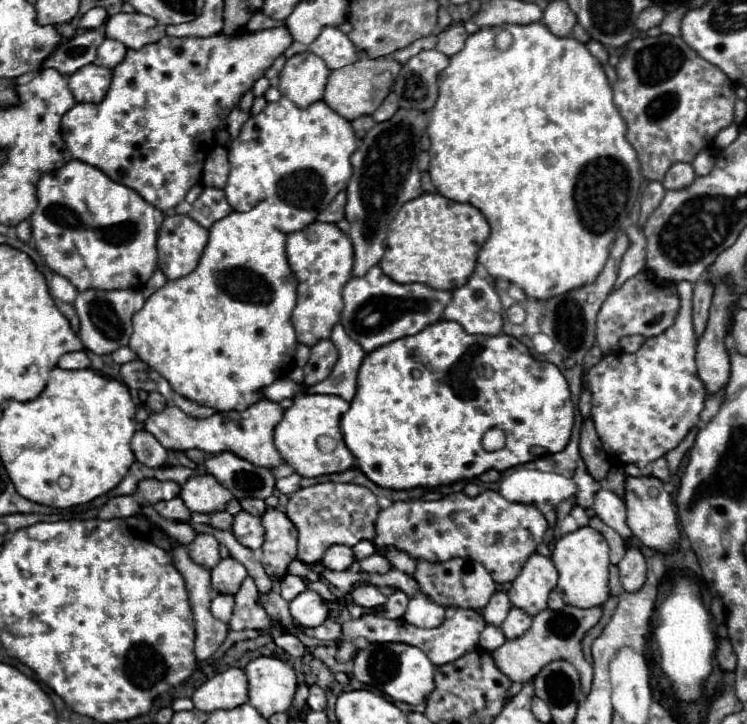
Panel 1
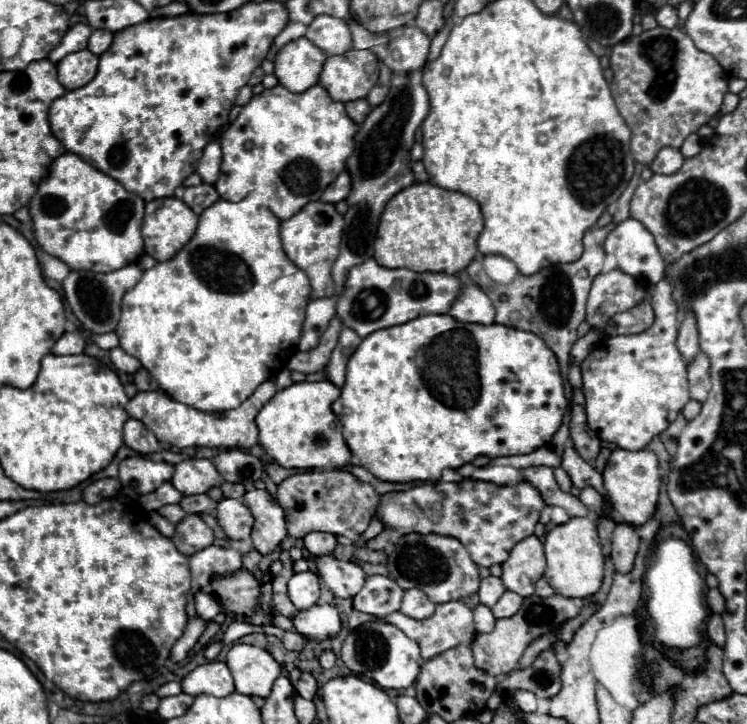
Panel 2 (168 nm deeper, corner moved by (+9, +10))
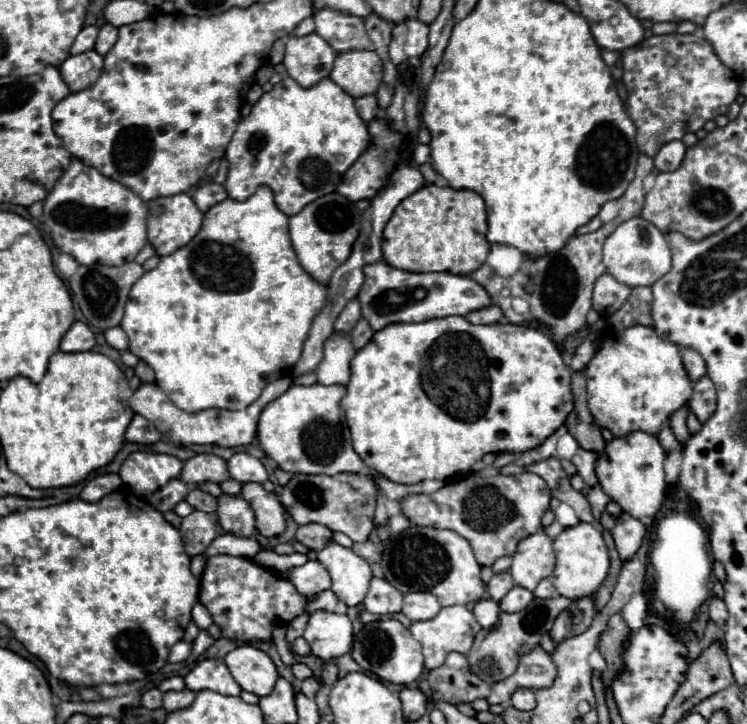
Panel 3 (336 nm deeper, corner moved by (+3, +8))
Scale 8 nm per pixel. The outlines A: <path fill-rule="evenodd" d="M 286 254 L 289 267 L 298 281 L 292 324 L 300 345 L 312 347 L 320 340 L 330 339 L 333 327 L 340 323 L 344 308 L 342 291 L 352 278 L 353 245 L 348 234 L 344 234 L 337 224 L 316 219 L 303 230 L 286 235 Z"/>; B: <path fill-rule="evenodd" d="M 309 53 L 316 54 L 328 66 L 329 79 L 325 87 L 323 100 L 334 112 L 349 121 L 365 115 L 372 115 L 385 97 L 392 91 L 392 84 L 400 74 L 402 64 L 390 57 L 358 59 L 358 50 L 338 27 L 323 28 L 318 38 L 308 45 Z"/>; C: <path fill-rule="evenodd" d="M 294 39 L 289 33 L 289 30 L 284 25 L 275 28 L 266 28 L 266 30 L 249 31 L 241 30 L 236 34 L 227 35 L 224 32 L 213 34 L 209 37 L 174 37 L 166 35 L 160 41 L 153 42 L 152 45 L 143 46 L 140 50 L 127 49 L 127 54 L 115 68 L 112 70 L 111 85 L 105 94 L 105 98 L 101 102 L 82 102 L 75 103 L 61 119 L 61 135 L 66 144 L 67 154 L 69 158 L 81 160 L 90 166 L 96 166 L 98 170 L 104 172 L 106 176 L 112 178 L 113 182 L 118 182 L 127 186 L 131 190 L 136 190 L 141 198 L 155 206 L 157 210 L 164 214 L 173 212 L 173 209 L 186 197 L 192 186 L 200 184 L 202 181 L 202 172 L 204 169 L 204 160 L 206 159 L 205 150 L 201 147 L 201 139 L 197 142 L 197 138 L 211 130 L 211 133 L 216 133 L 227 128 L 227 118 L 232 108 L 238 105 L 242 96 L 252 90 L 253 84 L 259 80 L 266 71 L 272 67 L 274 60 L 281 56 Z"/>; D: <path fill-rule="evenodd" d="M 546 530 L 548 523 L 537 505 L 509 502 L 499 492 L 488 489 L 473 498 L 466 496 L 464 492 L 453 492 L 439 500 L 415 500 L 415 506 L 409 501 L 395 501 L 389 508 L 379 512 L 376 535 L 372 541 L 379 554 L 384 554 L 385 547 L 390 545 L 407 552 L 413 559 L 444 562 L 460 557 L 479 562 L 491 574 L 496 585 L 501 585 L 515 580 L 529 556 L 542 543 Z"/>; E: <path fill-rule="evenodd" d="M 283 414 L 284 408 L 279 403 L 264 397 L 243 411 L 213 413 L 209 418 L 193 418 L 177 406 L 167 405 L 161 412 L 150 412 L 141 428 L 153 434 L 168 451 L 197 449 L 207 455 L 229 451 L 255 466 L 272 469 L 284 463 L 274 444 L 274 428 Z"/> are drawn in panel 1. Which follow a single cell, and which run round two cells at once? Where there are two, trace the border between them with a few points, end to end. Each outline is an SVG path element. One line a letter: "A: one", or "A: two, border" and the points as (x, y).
A: one
B: two, border (357, 58), (351, 63), (330, 71)
C: one
D: one
E: one

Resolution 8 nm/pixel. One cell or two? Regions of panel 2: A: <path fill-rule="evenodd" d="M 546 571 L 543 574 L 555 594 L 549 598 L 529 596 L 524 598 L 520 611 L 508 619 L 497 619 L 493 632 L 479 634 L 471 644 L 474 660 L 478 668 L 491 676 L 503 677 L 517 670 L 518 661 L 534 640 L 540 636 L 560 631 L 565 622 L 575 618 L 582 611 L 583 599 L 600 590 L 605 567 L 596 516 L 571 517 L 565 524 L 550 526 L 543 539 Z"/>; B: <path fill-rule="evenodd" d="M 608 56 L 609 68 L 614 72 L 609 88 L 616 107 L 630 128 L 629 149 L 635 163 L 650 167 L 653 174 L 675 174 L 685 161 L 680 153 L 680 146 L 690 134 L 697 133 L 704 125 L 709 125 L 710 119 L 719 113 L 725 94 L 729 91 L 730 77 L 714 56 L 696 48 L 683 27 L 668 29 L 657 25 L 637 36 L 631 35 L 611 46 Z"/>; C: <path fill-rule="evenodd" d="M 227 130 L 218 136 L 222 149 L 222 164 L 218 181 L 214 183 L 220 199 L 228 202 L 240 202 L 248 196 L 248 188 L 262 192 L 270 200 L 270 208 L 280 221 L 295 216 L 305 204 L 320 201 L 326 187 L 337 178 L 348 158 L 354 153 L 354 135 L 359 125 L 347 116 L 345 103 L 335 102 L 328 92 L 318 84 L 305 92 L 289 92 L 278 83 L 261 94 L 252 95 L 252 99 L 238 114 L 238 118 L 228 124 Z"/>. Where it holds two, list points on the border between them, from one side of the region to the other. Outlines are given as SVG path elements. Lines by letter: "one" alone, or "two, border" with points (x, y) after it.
A: two, border (555, 594), (559, 593), (567, 597), (579, 597), (582, 599)
B: two, border (678, 149), (676, 147), (664, 147), (649, 164), (650, 166)
C: one

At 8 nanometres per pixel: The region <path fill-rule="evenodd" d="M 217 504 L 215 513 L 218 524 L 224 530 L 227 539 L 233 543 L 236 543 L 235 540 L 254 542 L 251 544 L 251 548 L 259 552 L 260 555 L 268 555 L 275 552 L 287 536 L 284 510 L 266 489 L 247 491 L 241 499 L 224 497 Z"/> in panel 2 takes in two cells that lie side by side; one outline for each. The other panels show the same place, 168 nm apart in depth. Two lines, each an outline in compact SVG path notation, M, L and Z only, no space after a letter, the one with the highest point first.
M266 489L247 491L241 498L254 517L250 543L260 555L275 552L287 536L284 510Z
M224 497L217 504L215 513L218 524L224 530L227 539L233 543L236 543L235 540L250 541L254 517L242 499Z

